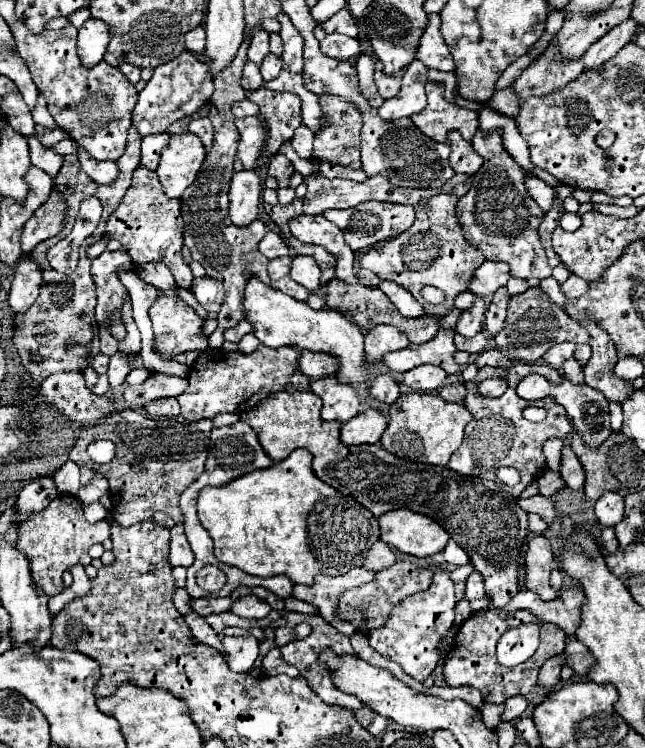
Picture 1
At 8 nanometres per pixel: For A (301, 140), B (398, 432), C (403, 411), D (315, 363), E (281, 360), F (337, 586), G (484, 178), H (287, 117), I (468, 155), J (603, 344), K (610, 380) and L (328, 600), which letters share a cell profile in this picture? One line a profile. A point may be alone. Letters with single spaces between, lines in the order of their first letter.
A
B C
D
E
F L
G
H
I
J K

